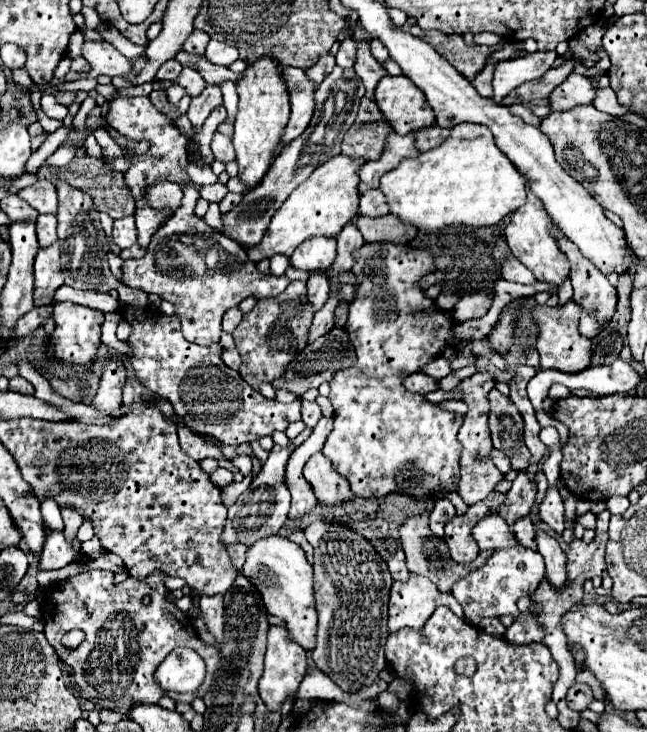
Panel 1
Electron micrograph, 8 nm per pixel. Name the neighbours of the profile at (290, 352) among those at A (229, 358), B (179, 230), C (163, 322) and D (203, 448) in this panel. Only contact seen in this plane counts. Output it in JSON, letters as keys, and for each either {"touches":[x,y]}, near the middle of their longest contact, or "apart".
{"A":{"touches":[241,357]},"B":{"touches":[277,295]},"C":{"touches":[246,382]},"D":"apart"}

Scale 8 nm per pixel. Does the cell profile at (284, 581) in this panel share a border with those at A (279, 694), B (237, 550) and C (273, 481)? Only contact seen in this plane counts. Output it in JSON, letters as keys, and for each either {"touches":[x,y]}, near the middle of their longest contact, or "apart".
{"A":{"touches":[293,638]},"B":{"touches":[244,557]},"C":{"touches":[262,537]}}

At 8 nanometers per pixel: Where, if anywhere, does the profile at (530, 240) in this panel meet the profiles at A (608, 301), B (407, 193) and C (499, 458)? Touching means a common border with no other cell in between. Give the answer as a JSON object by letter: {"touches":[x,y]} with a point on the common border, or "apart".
{"A":{"touches":[563,252]},"B":{"touches":[526,195]},"C":"apart"}

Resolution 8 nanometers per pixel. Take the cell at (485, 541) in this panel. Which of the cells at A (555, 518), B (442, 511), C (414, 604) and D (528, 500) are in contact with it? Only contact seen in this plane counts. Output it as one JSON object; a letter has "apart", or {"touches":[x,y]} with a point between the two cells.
{"A":"apart","B":"apart","C":"apart","D":{"touches":[504,519]}}

